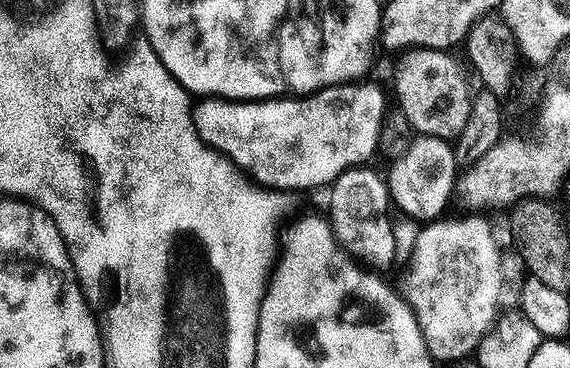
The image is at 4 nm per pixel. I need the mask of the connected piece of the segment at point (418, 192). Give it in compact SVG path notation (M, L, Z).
M424 134L416 137L409 149L394 162L387 172L389 199L401 212L413 220L430 222L438 219L449 204L449 195L459 180L459 167L454 156L454 145L448 139Z

